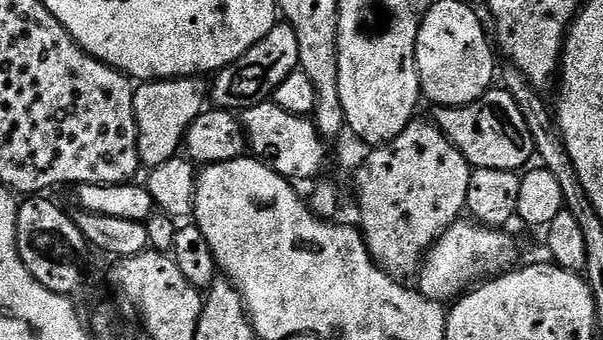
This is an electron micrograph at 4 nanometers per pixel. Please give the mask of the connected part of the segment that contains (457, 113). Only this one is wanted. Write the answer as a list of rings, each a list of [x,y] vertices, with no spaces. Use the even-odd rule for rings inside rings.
[[[501,86],[491,87],[489,92],[471,104],[459,108],[438,106],[433,111],[433,123],[450,139],[452,146],[460,150],[462,157],[470,163],[471,169],[518,172],[531,163],[530,159],[535,159],[532,130],[528,130],[528,122],[524,122],[524,114],[520,114],[516,98],[512,98],[512,94],[508,94]]]

